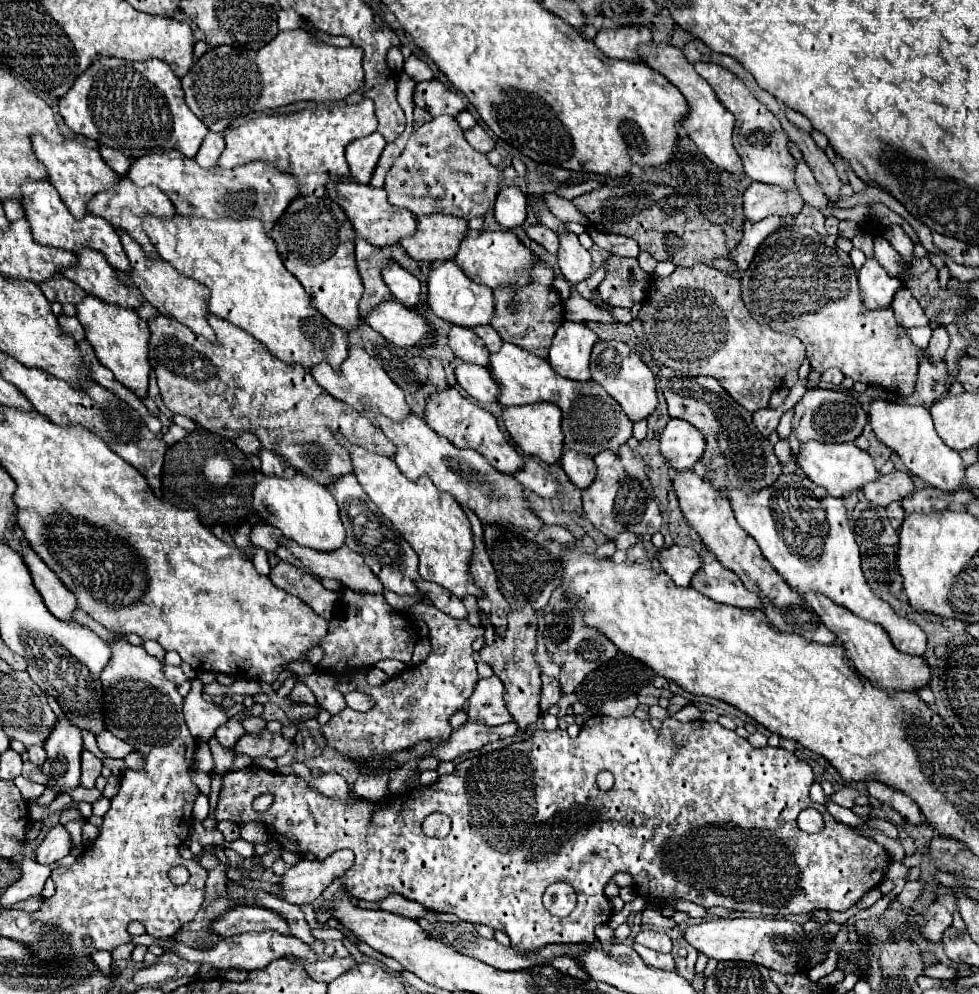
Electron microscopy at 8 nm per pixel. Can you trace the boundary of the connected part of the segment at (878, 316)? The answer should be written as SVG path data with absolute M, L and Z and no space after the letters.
M782 227L762 243L758 255L744 271L742 279L742 299L758 323L772 327L780 333L790 333L798 337L808 353L812 369L824 373L830 367L838 367L846 377L866 385L878 385L888 391L908 395L916 383L918 363L928 355L928 349L916 347L906 329L896 323L892 307L878 307L868 311L860 299L856 269L852 267L850 255L836 247L836 237L820 237L810 231L810 227Z

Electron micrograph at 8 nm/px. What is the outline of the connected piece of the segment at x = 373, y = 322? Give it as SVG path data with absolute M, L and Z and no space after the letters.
M396 299L380 303L378 307L370 309L362 315L362 319L378 331L386 341L396 343L398 347L412 347L420 345L422 339L430 339L430 327L426 321L408 307L402 307Z

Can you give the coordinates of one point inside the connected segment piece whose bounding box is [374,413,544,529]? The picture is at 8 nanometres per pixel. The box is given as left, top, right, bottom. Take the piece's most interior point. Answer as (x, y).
(464, 473)

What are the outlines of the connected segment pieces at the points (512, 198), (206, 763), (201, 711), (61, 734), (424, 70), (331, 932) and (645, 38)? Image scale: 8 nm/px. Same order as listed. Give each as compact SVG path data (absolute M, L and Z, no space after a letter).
M516 185L502 187L496 197L494 217L502 227L512 229L524 223L526 207L528 207L528 201L526 201L526 195L520 191L520 187Z
M200 743L196 749L196 769L204 771L204 773L214 773L214 761L212 761L208 743Z
M192 679L192 689L184 697L184 717L186 725L190 727L190 733L196 739L208 741L214 735L214 731L228 721L228 715L214 703L204 701L202 685L204 683L200 679Z
M60 719L46 739L44 749L48 753L42 771L48 775L48 789L56 793L66 793L80 785L80 753L82 753L82 737L78 727L70 721Z
M414 55L410 57L410 59L406 59L406 63L404 63L404 71L416 81L416 83L422 83L422 81L432 81L434 79L434 73L432 73L432 69L424 63L424 61L420 61L420 59L416 59Z
M331 928L312 929L312 935L314 935L316 939L322 940L324 942L330 940L342 940L345 937L345 935L338 929L331 929Z
M648 27L600 29L594 37L594 43L608 57L640 61L638 49L644 43L652 43L652 33Z

